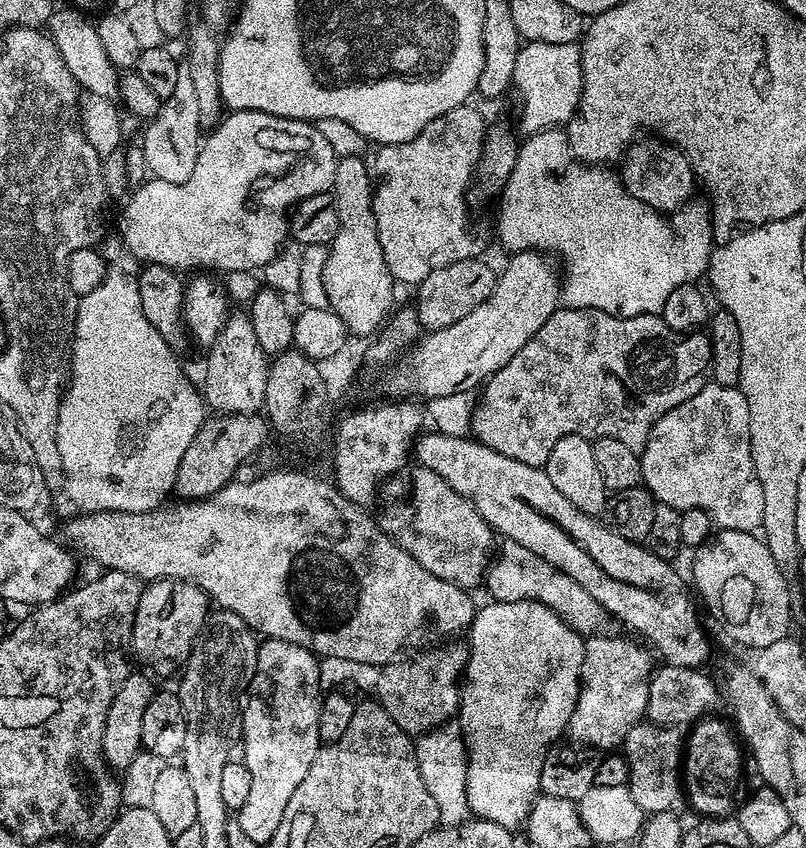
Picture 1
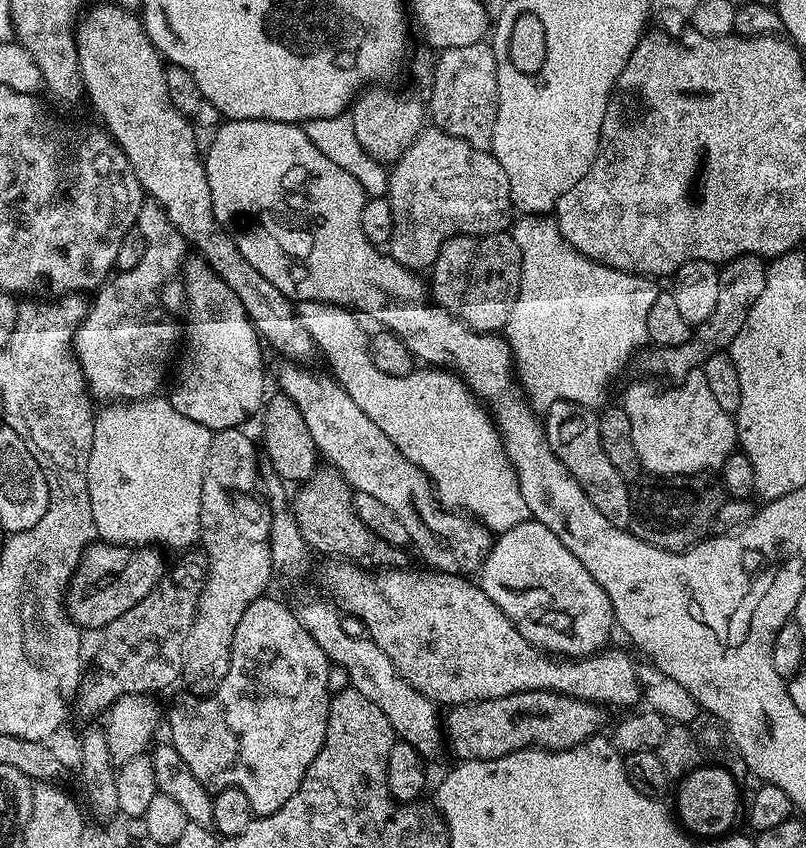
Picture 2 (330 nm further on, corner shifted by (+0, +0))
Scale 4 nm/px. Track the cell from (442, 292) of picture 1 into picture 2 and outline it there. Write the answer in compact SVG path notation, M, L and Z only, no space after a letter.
M509 231L483 236L476 245L476 256L468 271L468 289L464 295L462 319L475 332L499 333L506 326L518 298L522 282L522 250Z

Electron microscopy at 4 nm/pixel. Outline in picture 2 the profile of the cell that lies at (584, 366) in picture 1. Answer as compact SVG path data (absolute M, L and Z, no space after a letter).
M739 256L729 260L720 268L718 278L718 303L706 322L695 325L692 336L682 342L682 346L657 348L648 346L635 357L634 364L641 368L643 375L648 378L663 378L668 382L676 382L690 375L692 372L703 369L704 363L714 354L731 349L734 338L738 338L738 330L746 323L746 314L758 302L762 289L766 286L768 273L765 261L759 256Z

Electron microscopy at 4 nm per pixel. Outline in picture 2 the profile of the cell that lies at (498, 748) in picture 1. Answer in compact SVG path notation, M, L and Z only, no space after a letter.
M531 518L499 533L478 569L480 589L541 652L561 658L595 656L614 632L612 603L598 582L544 524Z

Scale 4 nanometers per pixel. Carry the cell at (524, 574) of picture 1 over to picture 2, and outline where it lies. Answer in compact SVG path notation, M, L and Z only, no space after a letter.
M284 362L281 365L276 372L279 391L291 398L294 406L302 412L317 453L323 459L325 456L328 459L325 461L340 471L353 490L374 494L374 498L378 498L378 502L382 502L382 506L386 506L386 510L402 522L411 547L420 551L429 569L449 572L452 576L475 573L492 549L493 533L479 520L443 507L436 499L428 476L402 455L398 446L394 446L394 442L390 442L390 438L386 438L386 434L370 422L366 413L358 410L354 398L350 398L350 394L346 394L331 375L319 376L300 362Z

